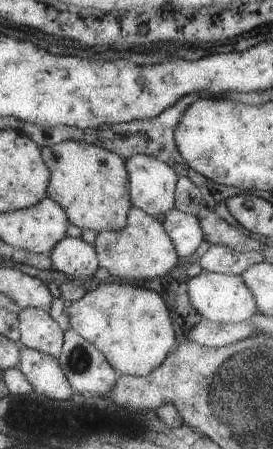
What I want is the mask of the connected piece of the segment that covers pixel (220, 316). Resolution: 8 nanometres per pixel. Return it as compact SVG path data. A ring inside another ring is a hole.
M202 272L186 282L186 294L190 305L204 319L220 323L241 323L257 312L257 306L252 294L240 275L227 275L224 273Z

